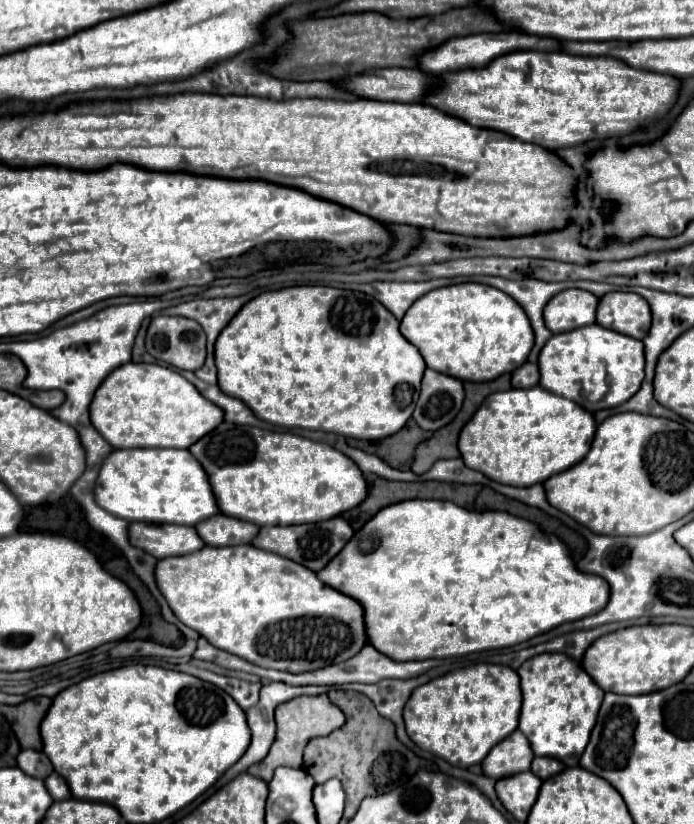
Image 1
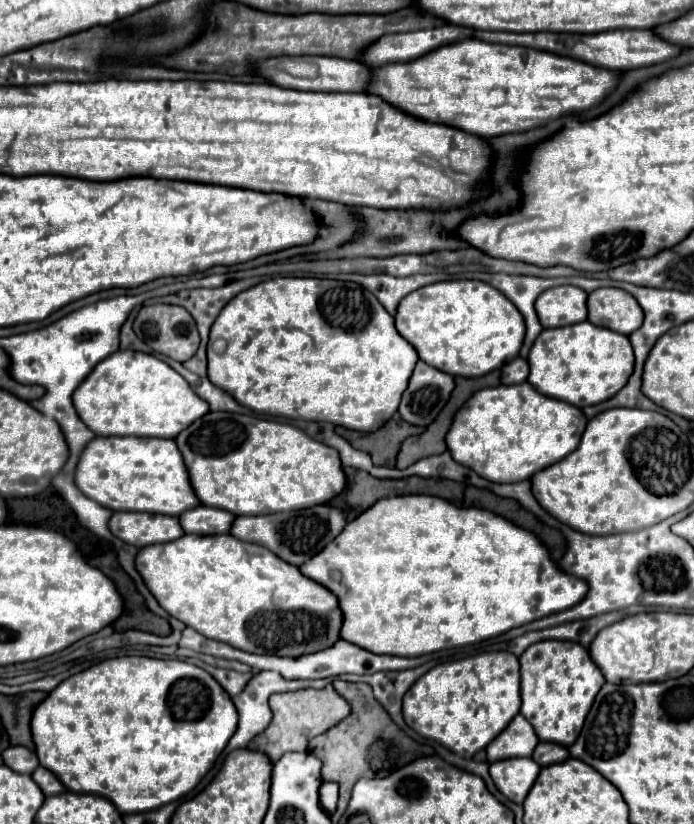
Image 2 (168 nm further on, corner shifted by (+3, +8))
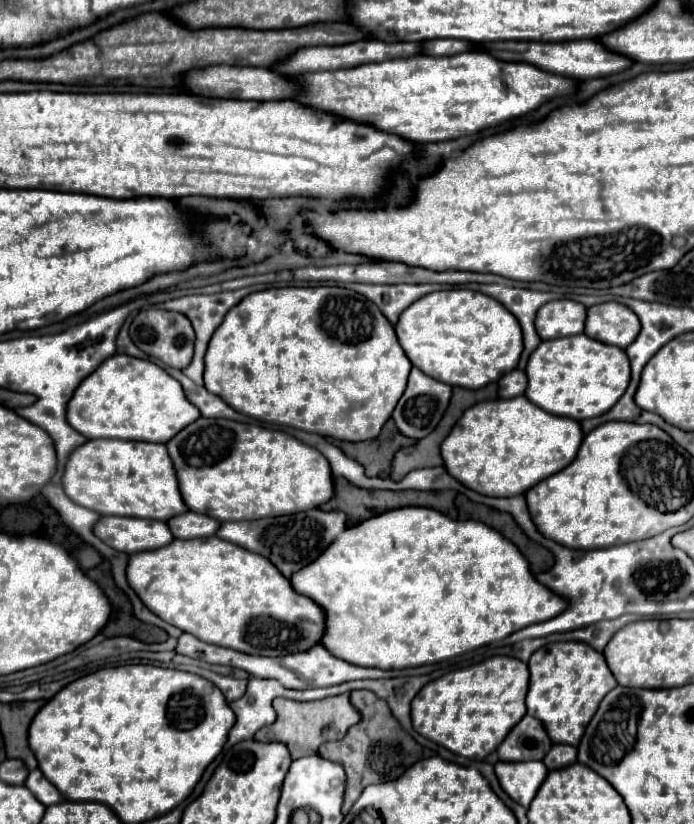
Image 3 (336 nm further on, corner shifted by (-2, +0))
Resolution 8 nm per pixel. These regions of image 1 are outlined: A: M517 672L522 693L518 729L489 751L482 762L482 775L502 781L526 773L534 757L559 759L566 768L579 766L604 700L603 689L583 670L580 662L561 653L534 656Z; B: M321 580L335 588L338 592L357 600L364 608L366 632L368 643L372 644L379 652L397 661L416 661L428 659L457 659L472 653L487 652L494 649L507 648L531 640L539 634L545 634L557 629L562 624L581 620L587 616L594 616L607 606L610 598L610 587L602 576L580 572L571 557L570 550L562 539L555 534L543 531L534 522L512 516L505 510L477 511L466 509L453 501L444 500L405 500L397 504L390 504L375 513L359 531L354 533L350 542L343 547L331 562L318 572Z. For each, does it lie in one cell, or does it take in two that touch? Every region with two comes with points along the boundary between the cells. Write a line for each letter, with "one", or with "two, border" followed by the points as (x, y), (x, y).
A: two, border (517, 729), (526, 738), (534, 756)
B: one

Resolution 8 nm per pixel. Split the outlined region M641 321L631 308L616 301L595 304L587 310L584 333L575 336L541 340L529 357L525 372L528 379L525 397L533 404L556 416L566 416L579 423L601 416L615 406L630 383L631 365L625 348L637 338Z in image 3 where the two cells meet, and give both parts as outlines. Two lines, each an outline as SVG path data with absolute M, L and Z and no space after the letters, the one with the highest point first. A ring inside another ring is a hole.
M616 301L595 304L587 310L584 333L604 344L627 348L641 331L641 321L631 308Z
M582 333L552 340L541 340L535 351L531 353L525 372L528 379L525 397L528 400L545 412L573 418L580 423L586 419L601 416L615 406L629 386L631 365L625 349L604 344Z

